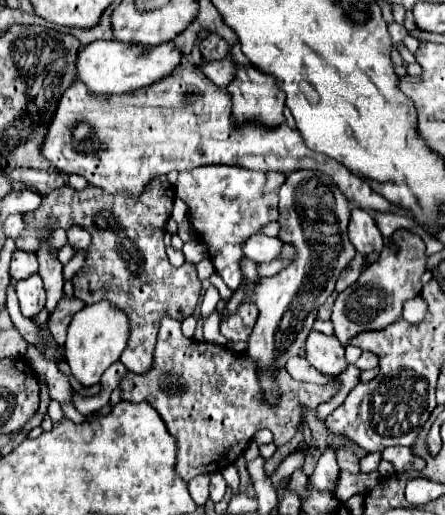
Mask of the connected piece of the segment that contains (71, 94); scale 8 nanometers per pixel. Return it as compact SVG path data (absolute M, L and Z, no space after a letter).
M189 60L181 64L171 76L145 86L141 90L129 92L129 94L89 94L85 90L85 84L81 80L75 80L73 86L63 94L57 112L49 124L47 138L43 142L43 156L51 160L59 172L63 174L79 174L89 184L103 188L109 194L133 194L135 198L143 192L143 188L149 184L151 178L169 174L171 170L193 170L197 166L207 164L229 164L229 166L241 166L249 170L263 170L263 172L295 172L295 170L319 170L333 178L333 182L339 186L339 190L345 194L345 198L363 208L363 210L381 210L381 212L397 212L405 216L407 212L403 208L393 206L383 196L379 196L367 180L355 176L349 172L343 164L335 162L333 158L325 154L317 154L309 150L299 134L299 130L291 130L287 124L281 124L279 128L267 130L257 124L243 124L233 126L231 118L231 96L227 90L221 90L197 66L193 66Z

